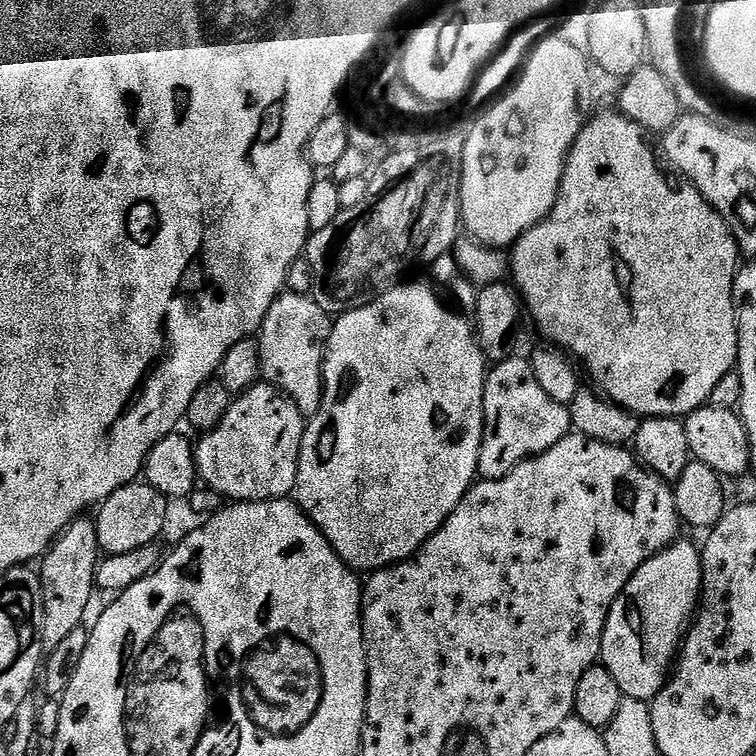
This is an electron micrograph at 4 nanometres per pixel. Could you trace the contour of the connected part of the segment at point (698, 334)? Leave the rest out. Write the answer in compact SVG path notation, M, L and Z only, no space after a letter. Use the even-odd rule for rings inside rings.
M619 110L598 112L585 123L584 129L580 131L574 146L568 152L560 182L560 193L550 214L542 222L526 230L526 234L519 236L515 244L511 245L510 276L516 291L522 297L522 303L530 320L532 316L537 330L548 339L545 341L551 342L555 347L575 357L586 372L588 367L589 374L596 379L595 387L609 400L621 404L641 418L650 416L683 418L695 408L705 407L712 399L714 386L718 386L724 375L736 368L738 326L736 307L732 301L732 291L738 271L736 240L732 237L732 232L726 226L724 219L712 209L706 198L702 198L699 190L689 180L685 180L679 174L673 174L661 163L657 149L656 152L652 149L653 137L645 128L638 126L638 122L634 122Z

